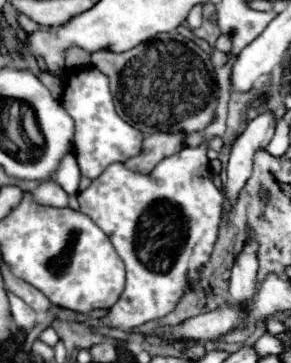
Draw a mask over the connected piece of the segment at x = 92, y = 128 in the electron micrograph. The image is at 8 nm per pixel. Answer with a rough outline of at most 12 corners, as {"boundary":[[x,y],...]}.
{"boundary":[[70,73],[62,105],[76,123],[80,173],[140,153],[144,135],[114,109],[108,77]]}

